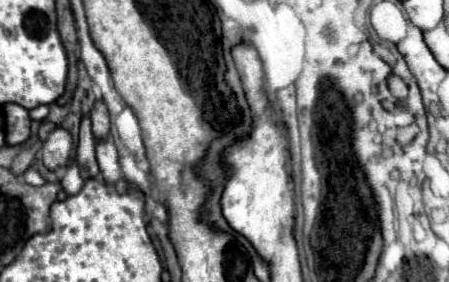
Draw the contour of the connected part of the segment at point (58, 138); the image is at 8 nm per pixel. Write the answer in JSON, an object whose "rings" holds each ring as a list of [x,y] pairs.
{"rings":[[[56,127],[42,145],[42,163],[50,171],[66,167],[70,161],[70,151],[72,151],[72,135],[66,129]]]}

